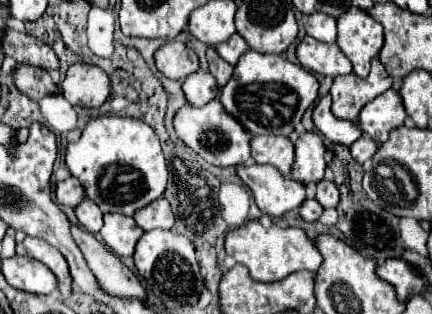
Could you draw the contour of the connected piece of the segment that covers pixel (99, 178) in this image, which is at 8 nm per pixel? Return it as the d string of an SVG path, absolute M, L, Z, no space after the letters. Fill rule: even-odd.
M112 114L90 120L82 136L68 144L66 166L102 212L120 212L126 216L160 198L168 180L166 160L154 130L142 120Z

